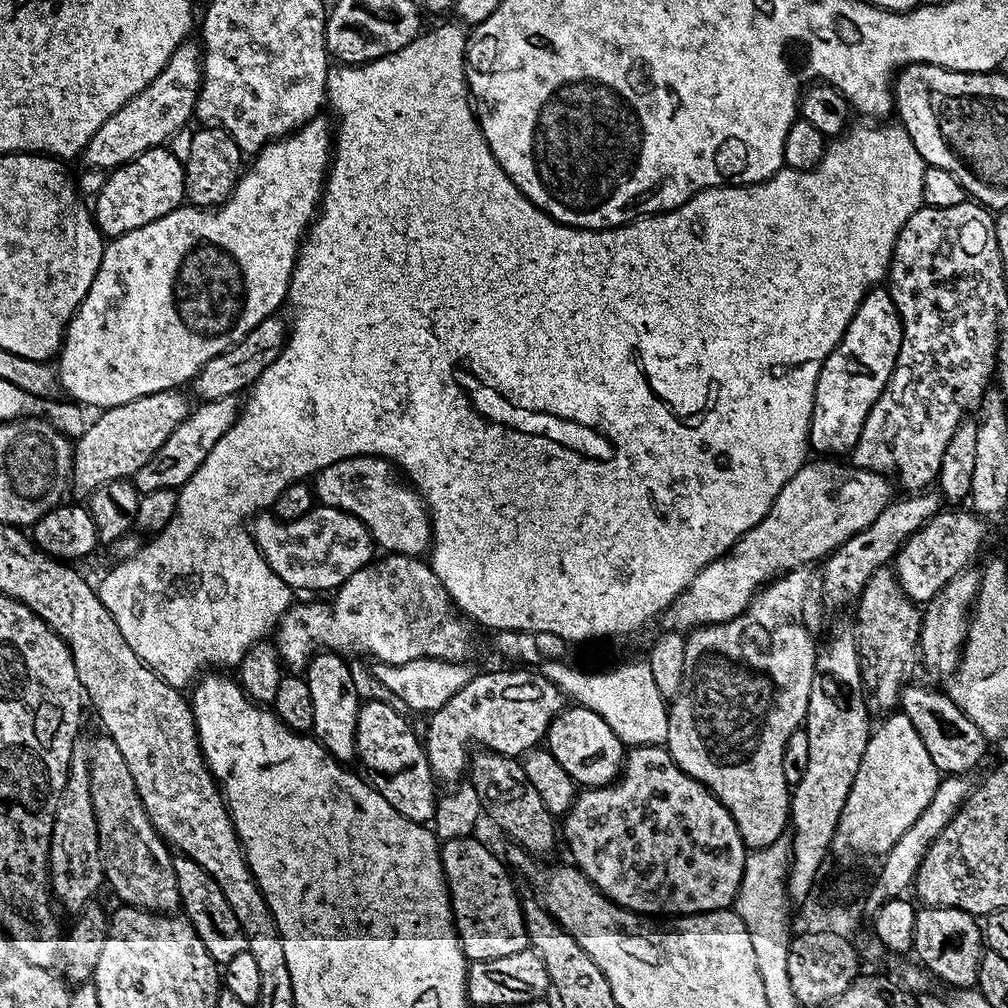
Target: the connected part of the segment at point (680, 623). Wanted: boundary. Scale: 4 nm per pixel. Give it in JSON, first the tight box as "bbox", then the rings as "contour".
{"bbox":[662,458,894,634],"contour":[[[820,458],[817,461],[817,464],[805,463],[803,468],[797,470],[794,478],[782,486],[768,513],[745,536],[741,536],[721,559],[710,562],[703,568],[694,582],[690,582],[690,586],[686,586],[686,590],[674,598],[672,605],[664,609],[662,621],[664,620],[663,627],[667,631],[687,634],[694,628],[705,628],[707,624],[725,624],[738,618],[738,614],[747,610],[764,585],[771,584],[789,572],[803,569],[808,566],[804,564],[811,560],[820,562],[829,557],[851,536],[866,530],[866,526],[870,526],[870,522],[874,522],[874,518],[878,518],[878,514],[882,514],[882,510],[893,499],[894,493],[888,485],[887,475],[872,472],[869,468],[857,468],[847,463],[844,465],[844,462],[832,458]]]}

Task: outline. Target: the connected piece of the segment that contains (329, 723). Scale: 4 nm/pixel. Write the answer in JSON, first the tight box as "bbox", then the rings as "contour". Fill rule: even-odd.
{"bbox":[306,651,361,762],"contour":[[[321,651],[313,655],[306,665],[306,679],[312,703],[312,727],[315,739],[324,745],[325,752],[340,762],[348,762],[354,756],[356,743],[356,711],[360,708],[361,697],[356,697],[356,684],[343,655]]]}

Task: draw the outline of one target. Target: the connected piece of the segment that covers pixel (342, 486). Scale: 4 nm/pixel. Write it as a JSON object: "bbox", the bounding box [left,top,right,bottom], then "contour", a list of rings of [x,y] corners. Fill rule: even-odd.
{"bbox":[314,456,433,558],"contour":[[[351,456],[334,462],[316,473],[314,496],[323,507],[337,508],[359,518],[372,533],[373,541],[379,547],[381,544],[385,548],[383,550],[385,553],[420,558],[429,551],[433,537],[430,514],[419,495],[403,479],[396,480],[395,475],[397,476],[397,473],[393,465],[386,460],[381,460],[379,456]]]}

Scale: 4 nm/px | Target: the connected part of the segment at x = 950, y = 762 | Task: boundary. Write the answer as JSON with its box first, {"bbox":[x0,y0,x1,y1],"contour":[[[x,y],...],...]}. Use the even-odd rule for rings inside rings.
{"bbox":[899,686,990,774],"contour":[[[908,686],[900,693],[899,707],[906,714],[906,718],[910,718],[914,730],[918,730],[918,738],[922,738],[926,751],[930,753],[930,762],[934,762],[934,766],[942,774],[968,774],[971,768],[976,768],[983,762],[984,755],[988,752],[988,744],[990,744],[989,737],[984,736],[982,730],[974,726],[974,722],[970,722],[968,715],[950,699],[947,691],[934,692],[930,688]]]}

